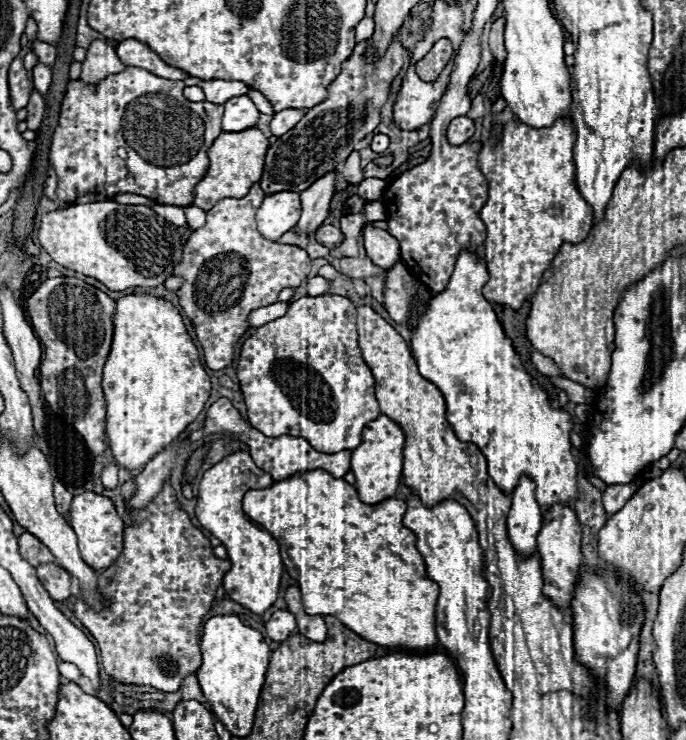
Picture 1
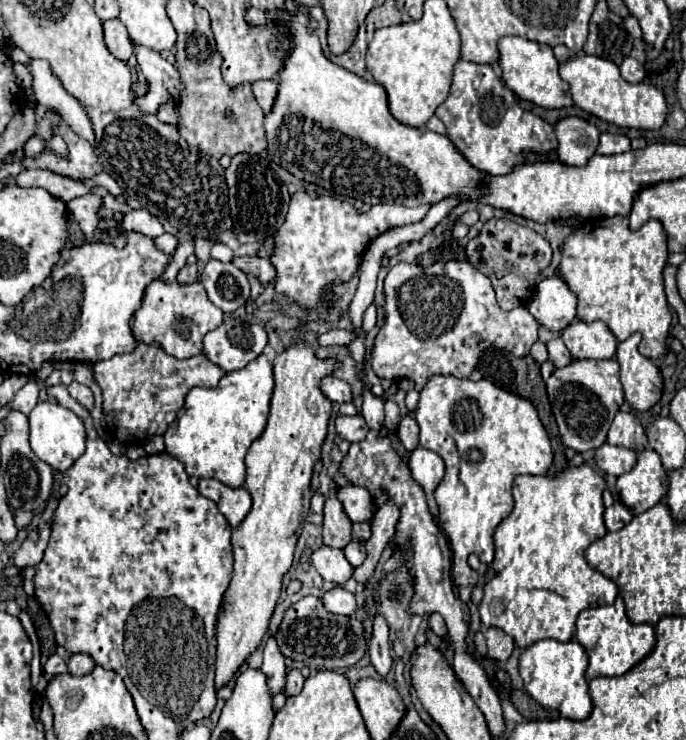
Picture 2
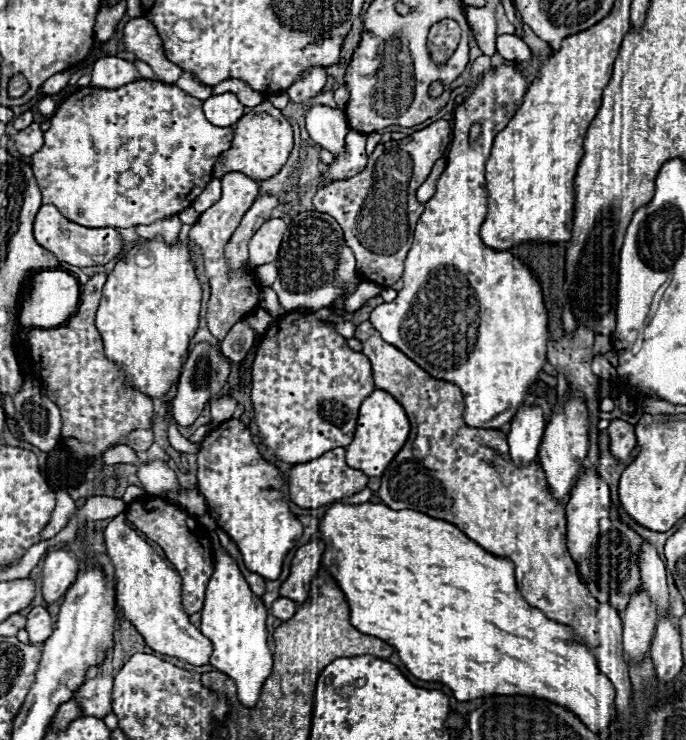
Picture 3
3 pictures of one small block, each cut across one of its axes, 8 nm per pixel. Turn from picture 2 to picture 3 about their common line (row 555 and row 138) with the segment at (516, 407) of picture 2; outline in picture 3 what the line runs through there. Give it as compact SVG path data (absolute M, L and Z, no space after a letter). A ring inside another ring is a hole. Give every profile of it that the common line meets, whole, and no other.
M496 66L490 72L482 74L478 84L474 86L472 94L468 100L464 100L456 110L454 110L454 128L452 128L452 144L450 144L450 152L448 152L448 164L446 164L446 170L442 172L442 176L436 180L436 192L434 196L426 202L426 210L424 214L420 216L418 220L418 226L416 226L416 232L414 232L414 242L412 242L412 248L406 256L406 262L404 262L404 276L402 276L402 282L404 282L404 288L398 292L396 300L394 302L384 302L380 306L376 306L370 314L370 322L372 326L382 334L382 338L396 346L400 352L404 352L410 360L414 360L418 366L422 366L430 376L434 378L440 378L440 380L446 380L446 382L452 382L456 386L462 388L462 394L464 394L464 422L472 428L502 428L504 424L508 424L516 410L522 406L524 402L524 396L528 394L530 386L536 382L538 378L538 372L540 368L544 366L546 362L546 340L548 340L548 332L546 332L546 324L548 324L548 316L546 316L546 306L544 306L544 296L542 296L542 288L540 288L540 282L536 280L536 274L518 258L514 256L510 250L508 252L500 252L500 250L492 250L490 246L486 246L480 238L480 226L486 218L486 182L484 182L484 164L490 156L490 148L492 148L492 142L494 142L494 136L512 120L512 116L516 114L516 110L520 108L522 104L522 98L526 94L526 70L516 70L516 66ZM474 124L480 124L482 126L482 132L480 136L470 142L470 128Z

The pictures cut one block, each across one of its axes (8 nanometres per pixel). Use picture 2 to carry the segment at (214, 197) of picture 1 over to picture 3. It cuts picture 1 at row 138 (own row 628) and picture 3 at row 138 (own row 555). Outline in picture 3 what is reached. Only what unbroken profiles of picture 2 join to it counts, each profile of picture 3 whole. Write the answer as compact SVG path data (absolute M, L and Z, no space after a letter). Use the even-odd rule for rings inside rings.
M264 100L260 106L244 114L236 124L230 150L222 152L218 162L214 164L214 178L222 178L228 172L242 172L254 180L268 180L274 174L278 174L280 168L286 164L292 146L294 136L288 118L282 114L282 110L274 108L268 100Z

